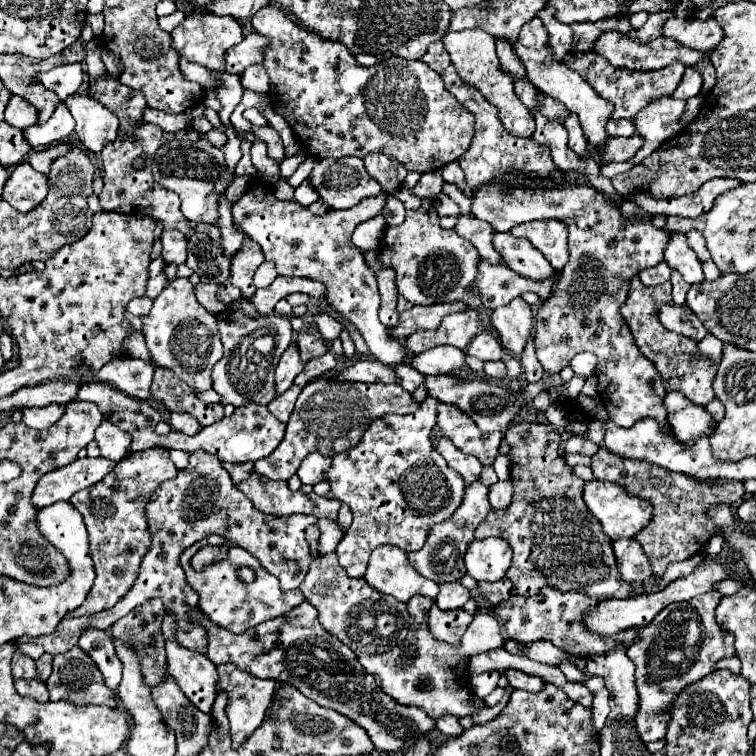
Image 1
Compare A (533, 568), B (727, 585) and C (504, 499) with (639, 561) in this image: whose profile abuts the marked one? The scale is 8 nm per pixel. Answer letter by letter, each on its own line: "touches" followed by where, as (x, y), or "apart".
A: touches (618, 567)
B: apart
C: apart

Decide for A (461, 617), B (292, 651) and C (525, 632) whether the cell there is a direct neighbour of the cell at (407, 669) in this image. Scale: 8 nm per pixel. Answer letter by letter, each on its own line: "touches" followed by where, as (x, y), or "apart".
A: touches (440, 639)
B: touches (390, 695)
C: touches (499, 621)

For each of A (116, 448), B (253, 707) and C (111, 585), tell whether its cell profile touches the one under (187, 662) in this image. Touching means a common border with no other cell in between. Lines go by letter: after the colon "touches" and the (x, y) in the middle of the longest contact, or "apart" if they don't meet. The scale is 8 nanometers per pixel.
A: apart
B: touches (218, 678)
C: apart

